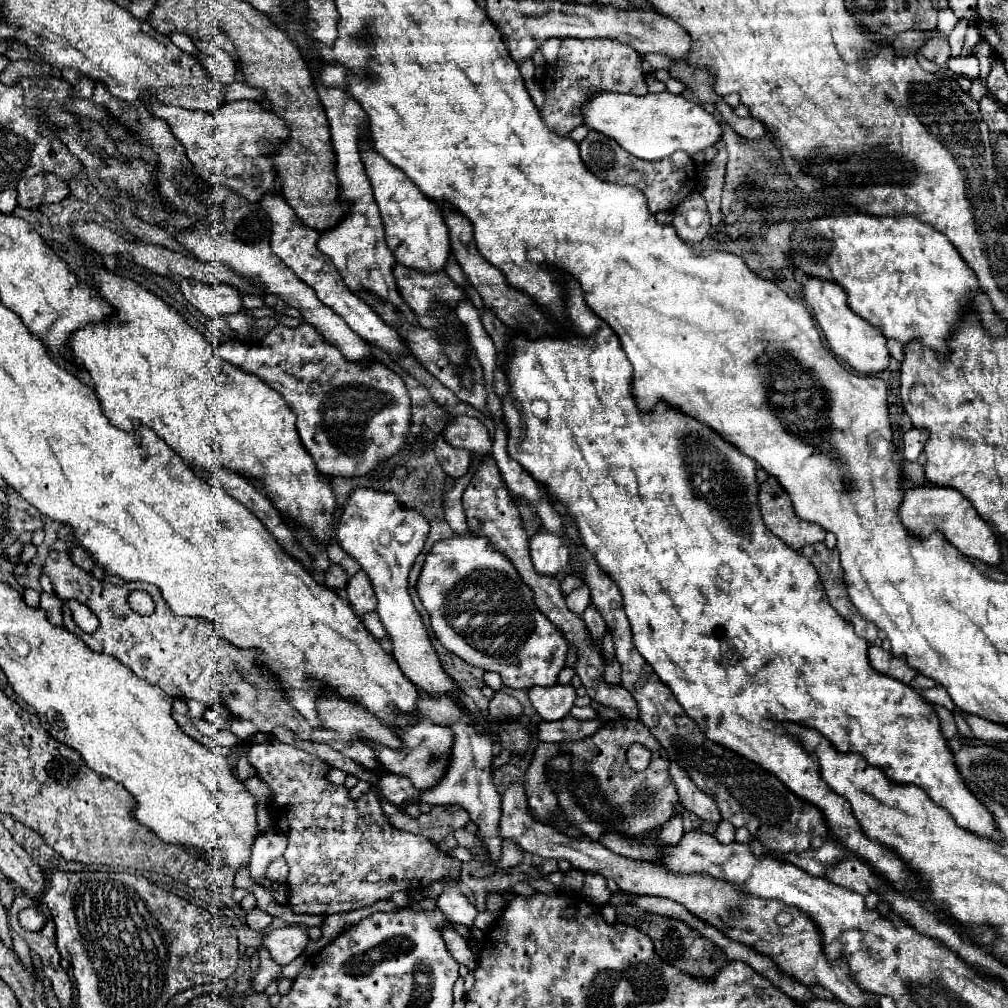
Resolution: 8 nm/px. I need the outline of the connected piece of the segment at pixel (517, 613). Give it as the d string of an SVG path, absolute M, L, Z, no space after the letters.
M473 535L437 541L423 563L417 595L447 651L475 667L501 673L507 687L557 683L567 657L567 641L535 607L531 589L521 581L517 569L487 539Z

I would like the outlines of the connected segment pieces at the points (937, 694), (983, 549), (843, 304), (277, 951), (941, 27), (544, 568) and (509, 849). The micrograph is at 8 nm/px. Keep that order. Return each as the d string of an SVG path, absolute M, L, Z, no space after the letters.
M937 685L934 688L922 691L922 695L930 703L932 702L935 705L945 707L953 713L956 710L956 706L952 702L949 694L947 695L946 689L941 685L940 687Z
M921 485L915 489L905 489L903 503L899 505L899 519L903 527L915 535L915 537L929 537L935 531L941 531L947 541L951 541L963 555L975 557L987 565L999 563L1001 551L997 537L989 523L981 519L981 515L975 511L969 499L965 499L957 489L951 487L933 487L933 485Z
M807 277L807 283L803 285L803 301L807 303L809 309L813 309L813 315L827 339L829 349L849 367L869 375L879 373L889 365L889 351L885 345L887 339L881 335L879 329L871 327L865 319L861 319L847 307L847 291L841 289L835 281Z
M287 925L287 927L281 927L281 929L273 929L269 935L265 935L263 945L269 949L271 957L277 963L287 965L295 957L305 953L309 941L311 939L307 935L307 929L303 929L299 925Z
M949 8L940 10L938 13L937 30L948 36L956 26L957 18Z
M539 531L531 537L531 559L537 573L557 575L569 565L569 549L557 535Z
M503 843L503 855L501 855L501 867L515 867L523 859L523 853L517 853L517 847L513 843Z

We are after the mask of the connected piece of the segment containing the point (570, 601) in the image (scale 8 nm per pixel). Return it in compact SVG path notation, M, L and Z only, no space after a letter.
M579 587L579 589L575 589L575 591L571 591L567 595L567 607L575 615L583 615L583 611L587 609L589 603L591 603L591 597L589 597L589 589L587 587Z

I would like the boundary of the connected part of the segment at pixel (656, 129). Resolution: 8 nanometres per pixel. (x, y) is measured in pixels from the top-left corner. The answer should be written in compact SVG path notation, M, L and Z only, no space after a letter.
M607 91L591 95L591 99L581 107L581 119L587 129L615 139L625 151L647 161L669 157L675 151L685 151L693 157L721 139L721 127L711 113L707 113L699 103L669 91L647 95Z

